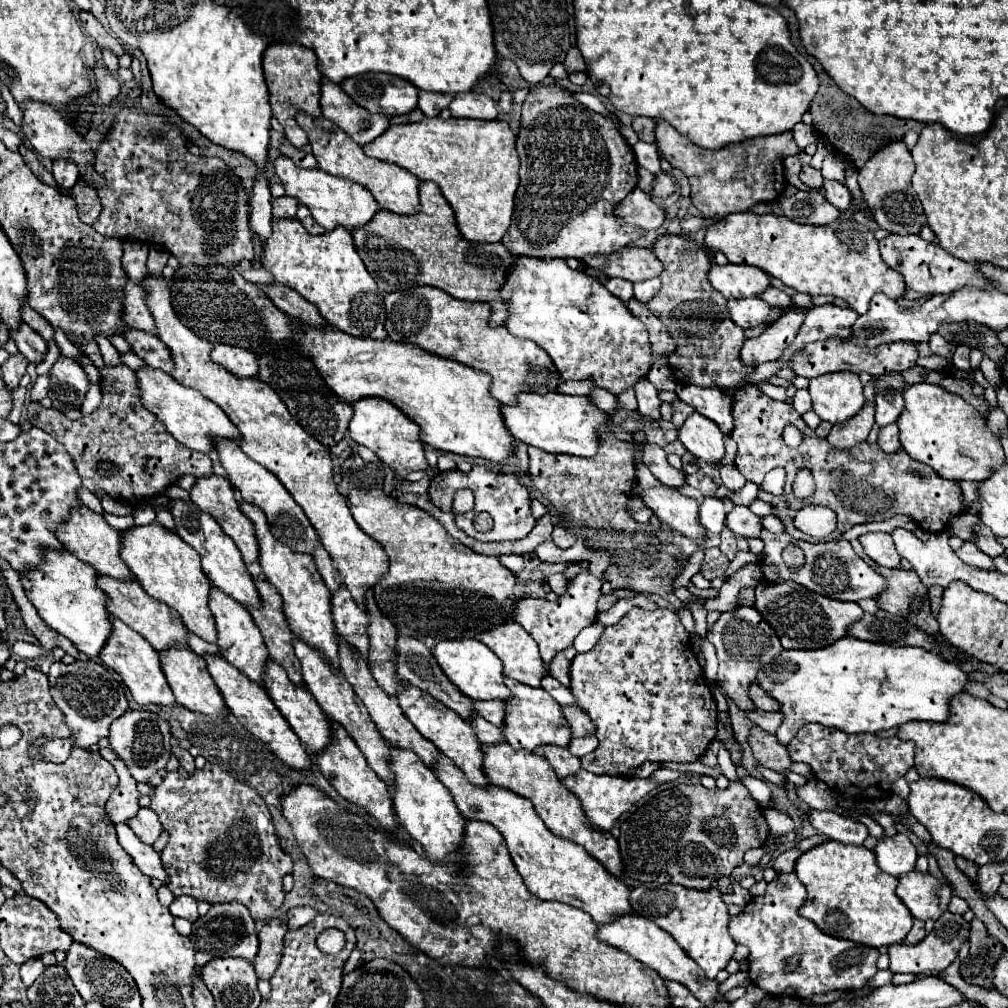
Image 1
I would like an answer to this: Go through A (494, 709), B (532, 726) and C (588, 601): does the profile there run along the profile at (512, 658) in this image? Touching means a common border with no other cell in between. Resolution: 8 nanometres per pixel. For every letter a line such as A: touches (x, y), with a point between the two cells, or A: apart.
A: apart
B: touches (522, 682)
C: touches (534, 640)

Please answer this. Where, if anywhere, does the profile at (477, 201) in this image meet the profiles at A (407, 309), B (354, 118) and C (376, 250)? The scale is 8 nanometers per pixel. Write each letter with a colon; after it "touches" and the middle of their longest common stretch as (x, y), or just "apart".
A: apart
B: touches (376, 137)
C: touches (454, 215)

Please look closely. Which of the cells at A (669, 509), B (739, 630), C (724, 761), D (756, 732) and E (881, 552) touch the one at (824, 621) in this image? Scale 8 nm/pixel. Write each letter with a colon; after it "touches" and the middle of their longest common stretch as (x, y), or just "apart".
A: apart
B: touches (770, 626)
C: apart
D: apart
E: apart

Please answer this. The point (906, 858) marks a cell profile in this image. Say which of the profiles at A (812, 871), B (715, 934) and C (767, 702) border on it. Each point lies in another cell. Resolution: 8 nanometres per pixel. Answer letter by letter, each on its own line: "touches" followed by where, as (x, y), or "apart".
A: touches (881, 868)
B: apart
C: apart

